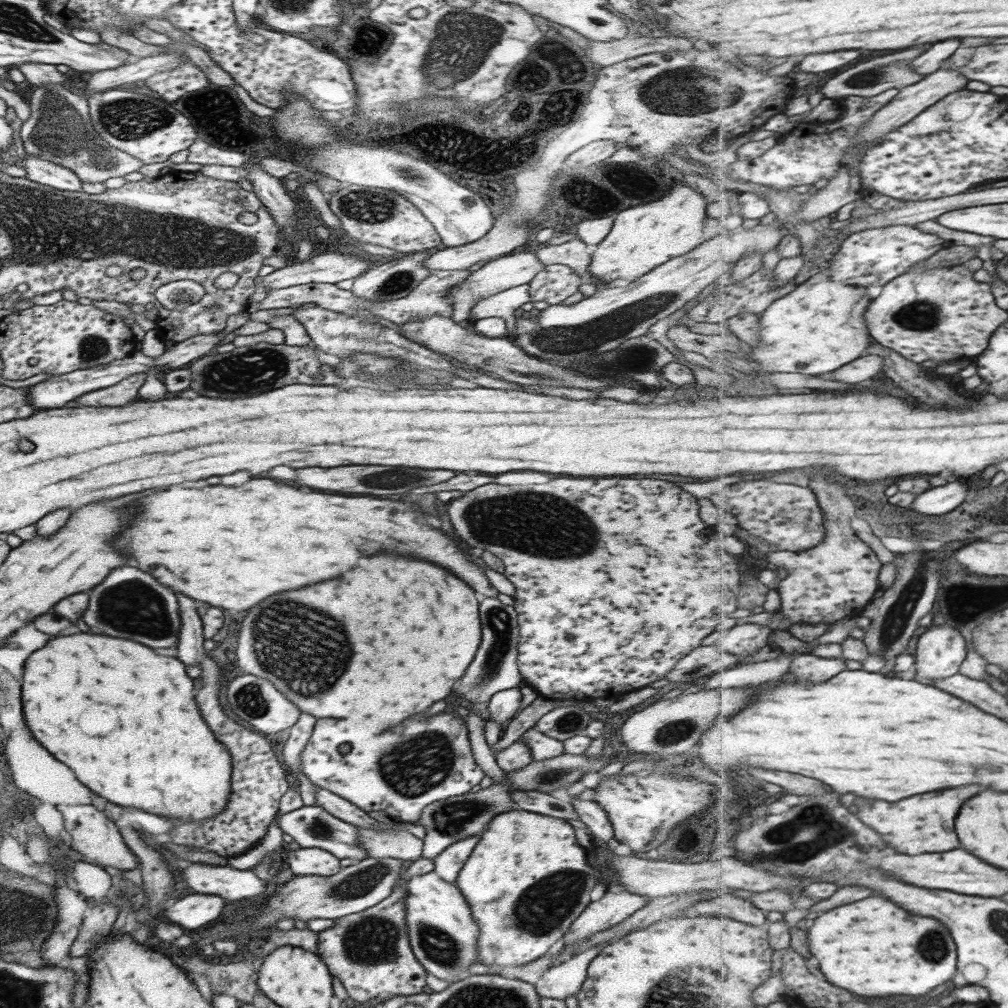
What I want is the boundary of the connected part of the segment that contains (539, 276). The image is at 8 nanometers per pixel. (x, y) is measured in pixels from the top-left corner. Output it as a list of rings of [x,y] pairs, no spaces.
[[[563,264],[547,265],[528,282],[528,295],[533,302],[558,305],[577,292],[581,283],[582,280],[572,268]]]

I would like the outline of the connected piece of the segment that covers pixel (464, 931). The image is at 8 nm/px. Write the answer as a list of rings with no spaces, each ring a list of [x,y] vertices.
[[[432,870],[423,876],[412,875],[403,884],[403,889],[407,891],[407,895],[403,899],[407,938],[415,961],[425,969],[427,975],[447,982],[453,982],[471,975],[467,968],[473,964],[479,964],[476,940],[480,930],[472,919],[463,895],[459,893],[454,884],[441,880]]]

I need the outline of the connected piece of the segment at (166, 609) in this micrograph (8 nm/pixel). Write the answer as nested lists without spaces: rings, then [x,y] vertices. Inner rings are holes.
[[[119,566],[113,568],[113,572],[109,572],[101,584],[96,584],[89,590],[91,590],[89,604],[87,610],[83,612],[83,622],[87,626],[93,626],[99,632],[113,638],[127,638],[149,648],[157,648],[159,652],[166,653],[175,649],[181,626],[180,616],[177,614],[177,598],[165,586],[157,584],[149,574],[137,568]]]

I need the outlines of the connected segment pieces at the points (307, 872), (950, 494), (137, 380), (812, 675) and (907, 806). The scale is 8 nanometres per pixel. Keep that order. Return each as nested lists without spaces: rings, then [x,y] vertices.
[[[321,848],[287,850],[287,866],[297,876],[333,876],[341,868],[339,859]]]
[[[953,482],[947,486],[933,488],[925,494],[921,494],[915,500],[913,508],[919,512],[925,512],[925,514],[931,514],[931,516],[953,512],[957,506],[961,506],[965,502],[965,498],[969,496],[969,488],[971,486],[967,486],[963,482]]]
[[[133,374],[111,388],[102,388],[97,392],[86,392],[85,396],[79,396],[75,404],[79,406],[123,406],[137,398],[139,386],[143,385],[145,374]]]
[[[812,652],[803,653],[795,657],[792,661],[791,672],[795,674],[797,680],[801,682],[825,682],[839,672],[847,670],[845,667],[845,658],[821,658],[815,656]]]
[[[971,784],[969,788],[957,788],[957,790],[943,790],[943,792],[931,792],[925,796],[913,796],[907,800],[901,800],[897,804],[885,802],[885,800],[865,800],[859,808],[857,816],[865,820],[871,828],[875,828],[879,834],[885,836],[889,844],[901,854],[925,854],[925,852],[949,852],[959,848],[959,838],[955,832],[955,818],[963,806],[965,800],[973,798],[975,794],[983,792],[985,786]]]

